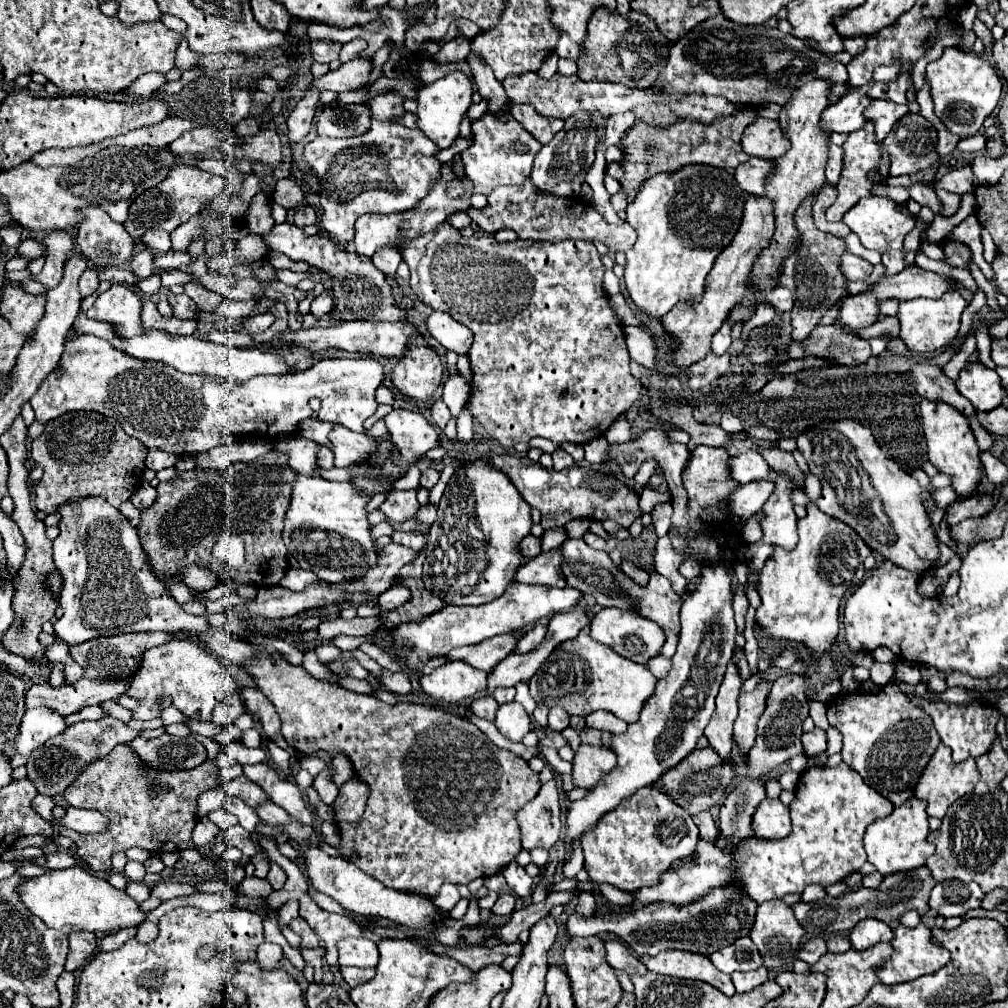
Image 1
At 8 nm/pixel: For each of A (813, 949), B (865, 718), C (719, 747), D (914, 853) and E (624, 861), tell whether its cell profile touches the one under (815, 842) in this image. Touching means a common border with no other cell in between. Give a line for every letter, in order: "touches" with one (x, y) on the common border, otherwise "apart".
A: apart
B: touches (868, 784)
C: apart
D: touches (867, 828)
E: touches (654, 885)

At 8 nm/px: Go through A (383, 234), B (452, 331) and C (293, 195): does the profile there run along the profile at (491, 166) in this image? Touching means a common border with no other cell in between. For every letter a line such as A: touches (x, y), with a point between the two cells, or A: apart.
A: touches (471, 183)
B: apart
C: apart

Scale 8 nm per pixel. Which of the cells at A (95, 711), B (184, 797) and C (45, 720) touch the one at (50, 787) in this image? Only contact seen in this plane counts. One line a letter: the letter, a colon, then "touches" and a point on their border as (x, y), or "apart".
A: touches (86, 720)
B: touches (92, 763)
C: touches (47, 740)

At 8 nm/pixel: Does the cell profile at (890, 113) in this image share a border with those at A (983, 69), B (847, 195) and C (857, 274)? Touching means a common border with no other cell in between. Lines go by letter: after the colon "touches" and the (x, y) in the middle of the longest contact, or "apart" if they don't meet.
A: apart
B: touches (874, 130)
C: apart

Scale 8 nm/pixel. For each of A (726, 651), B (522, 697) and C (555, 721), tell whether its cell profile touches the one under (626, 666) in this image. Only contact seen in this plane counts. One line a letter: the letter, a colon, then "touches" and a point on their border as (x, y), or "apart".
A: touches (645, 704)
B: touches (530, 695)
C: touches (562, 708)

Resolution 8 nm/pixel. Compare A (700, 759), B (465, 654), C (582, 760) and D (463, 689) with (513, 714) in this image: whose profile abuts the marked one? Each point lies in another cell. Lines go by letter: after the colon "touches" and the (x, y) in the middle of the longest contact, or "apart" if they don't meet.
A: apart
B: apart
C: apart
D: apart

